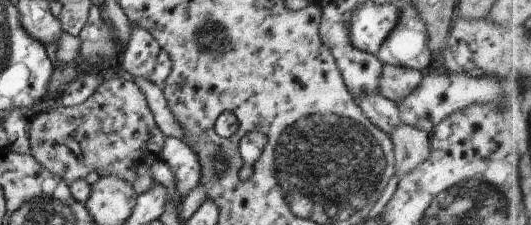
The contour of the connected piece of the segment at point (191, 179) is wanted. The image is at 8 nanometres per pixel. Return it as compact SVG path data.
M166 137L162 151L162 160L173 170L177 183L175 194L178 201L185 197L202 178L200 157L188 146L187 142Z

